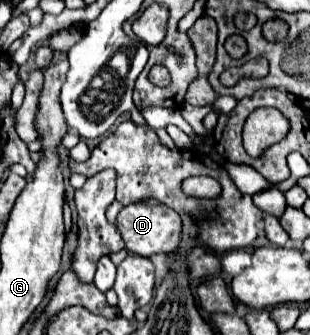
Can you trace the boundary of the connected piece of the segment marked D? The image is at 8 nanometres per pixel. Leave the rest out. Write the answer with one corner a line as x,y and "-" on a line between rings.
155,199
123,207
121,213
117,215
117,229
127,245
127,251
143,257
151,257
155,253
173,255
177,253
181,243
181,217
173,209
165,207

